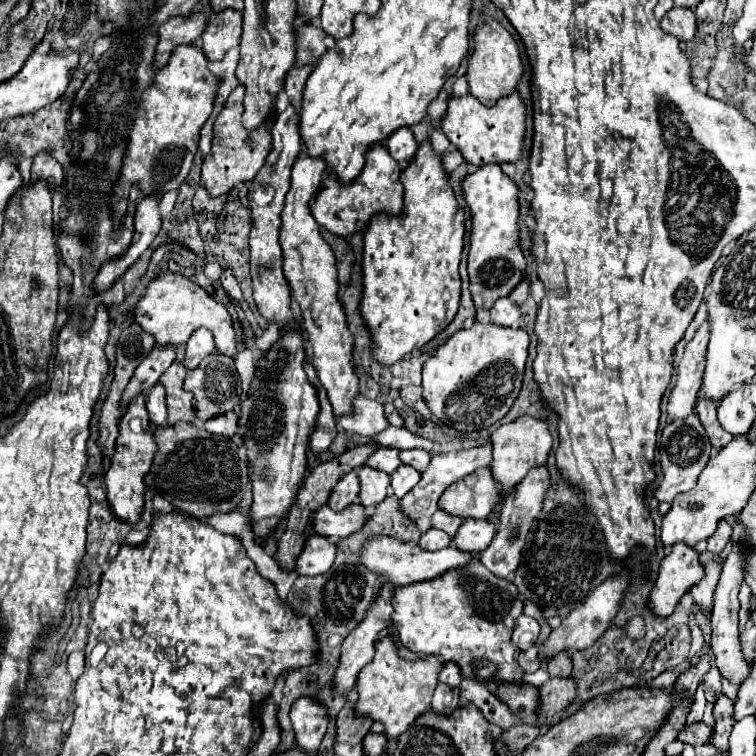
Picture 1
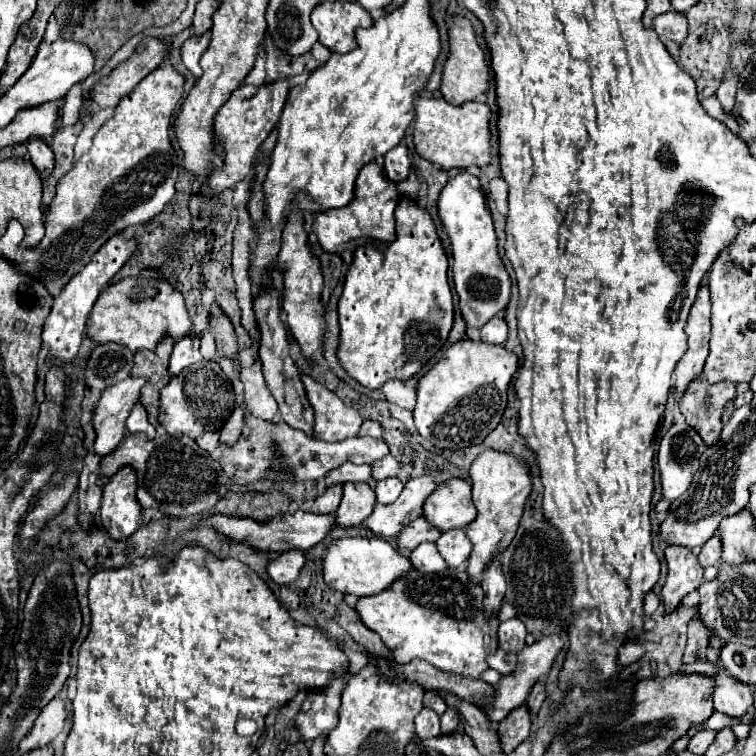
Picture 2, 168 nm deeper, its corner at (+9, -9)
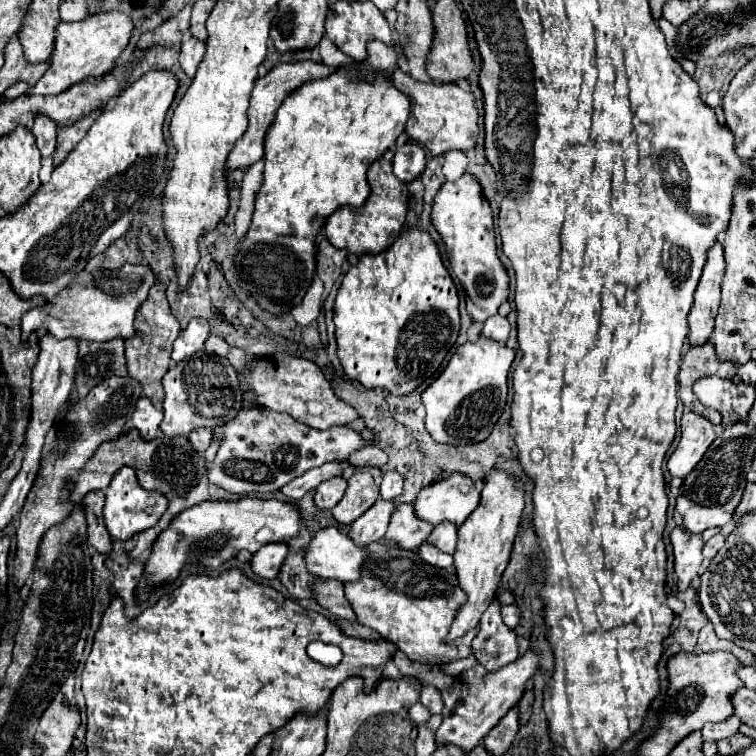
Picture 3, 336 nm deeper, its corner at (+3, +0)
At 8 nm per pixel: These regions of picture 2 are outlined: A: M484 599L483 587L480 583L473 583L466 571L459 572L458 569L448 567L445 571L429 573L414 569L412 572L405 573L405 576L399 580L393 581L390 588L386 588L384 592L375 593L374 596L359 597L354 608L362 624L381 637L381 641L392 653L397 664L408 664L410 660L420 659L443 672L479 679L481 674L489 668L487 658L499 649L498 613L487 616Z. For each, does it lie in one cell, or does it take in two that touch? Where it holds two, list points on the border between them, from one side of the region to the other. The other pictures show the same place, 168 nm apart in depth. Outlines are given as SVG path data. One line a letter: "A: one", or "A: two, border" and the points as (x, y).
A: one

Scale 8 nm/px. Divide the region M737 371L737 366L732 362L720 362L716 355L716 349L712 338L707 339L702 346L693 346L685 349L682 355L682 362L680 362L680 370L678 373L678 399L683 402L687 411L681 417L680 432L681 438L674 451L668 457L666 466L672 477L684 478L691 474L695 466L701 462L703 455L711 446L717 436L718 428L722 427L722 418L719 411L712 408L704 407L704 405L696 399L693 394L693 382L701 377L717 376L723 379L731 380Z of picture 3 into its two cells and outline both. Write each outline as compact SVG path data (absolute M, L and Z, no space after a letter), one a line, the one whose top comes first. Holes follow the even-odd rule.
M712 338L707 339L702 346L685 349L678 373L678 399L687 410L705 417L714 426L721 428L721 414L716 409L704 407L699 399L696 399L692 391L693 382L706 376L731 380L736 371L737 366L732 362L719 361Z
M687 410L682 416L680 441L666 463L667 470L674 478L691 474L718 433L718 427L697 413Z

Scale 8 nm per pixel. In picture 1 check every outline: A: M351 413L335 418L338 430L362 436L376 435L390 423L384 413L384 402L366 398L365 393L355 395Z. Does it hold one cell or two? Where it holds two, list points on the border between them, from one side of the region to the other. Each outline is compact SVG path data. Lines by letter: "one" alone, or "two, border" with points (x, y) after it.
A: one

